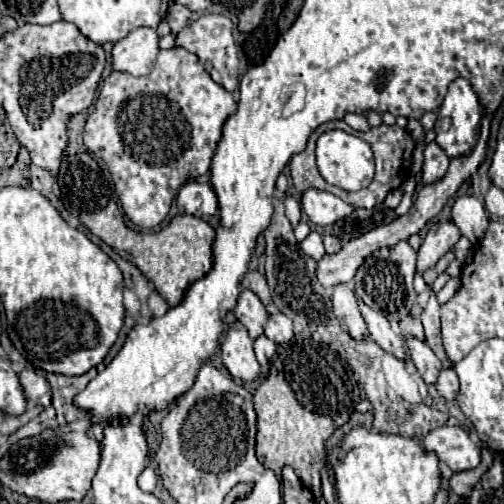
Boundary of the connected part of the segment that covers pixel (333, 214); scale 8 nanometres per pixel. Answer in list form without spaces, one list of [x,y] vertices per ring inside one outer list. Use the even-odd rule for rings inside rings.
[[[316,188],[302,194],[302,208],[308,214],[308,218],[318,226],[330,226],[355,210],[353,206],[342,202],[334,194]]]

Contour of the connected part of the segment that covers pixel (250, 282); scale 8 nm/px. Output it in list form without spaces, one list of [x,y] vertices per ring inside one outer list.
[[[248,272],[242,278],[242,286],[248,288],[248,290],[252,290],[262,300],[262,304],[270,304],[272,302],[270,290],[268,290],[268,284],[266,284],[266,278],[260,272]]]

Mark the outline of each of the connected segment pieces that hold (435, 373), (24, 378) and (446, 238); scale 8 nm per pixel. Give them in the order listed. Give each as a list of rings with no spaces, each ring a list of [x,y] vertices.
[[[410,336],[406,340],[406,348],[408,348],[408,354],[410,354],[414,366],[418,368],[418,374],[422,376],[422,380],[426,384],[436,384],[436,380],[440,376],[440,370],[442,370],[442,364],[434,356],[434,352],[430,350],[430,346],[426,342]]]
[[[22,370],[20,372],[20,382],[22,388],[26,392],[26,398],[40,404],[40,406],[50,406],[52,400],[52,388],[48,384],[48,380],[40,374],[36,374],[34,370]]]
[[[444,222],[444,224],[434,224],[426,238],[424,244],[418,250],[418,274],[424,274],[426,270],[434,268],[436,262],[454,248],[454,244],[460,238],[460,230],[452,224],[452,222]]]

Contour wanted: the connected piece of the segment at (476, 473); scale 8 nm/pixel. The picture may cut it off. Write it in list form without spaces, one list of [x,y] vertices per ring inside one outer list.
[[[482,450],[482,462],[474,470],[452,474],[452,478],[450,478],[450,490],[454,494],[458,494],[460,498],[468,498],[470,492],[472,492],[472,488],[480,482],[482,474],[492,466],[492,462],[494,462],[492,452],[490,450]]]

